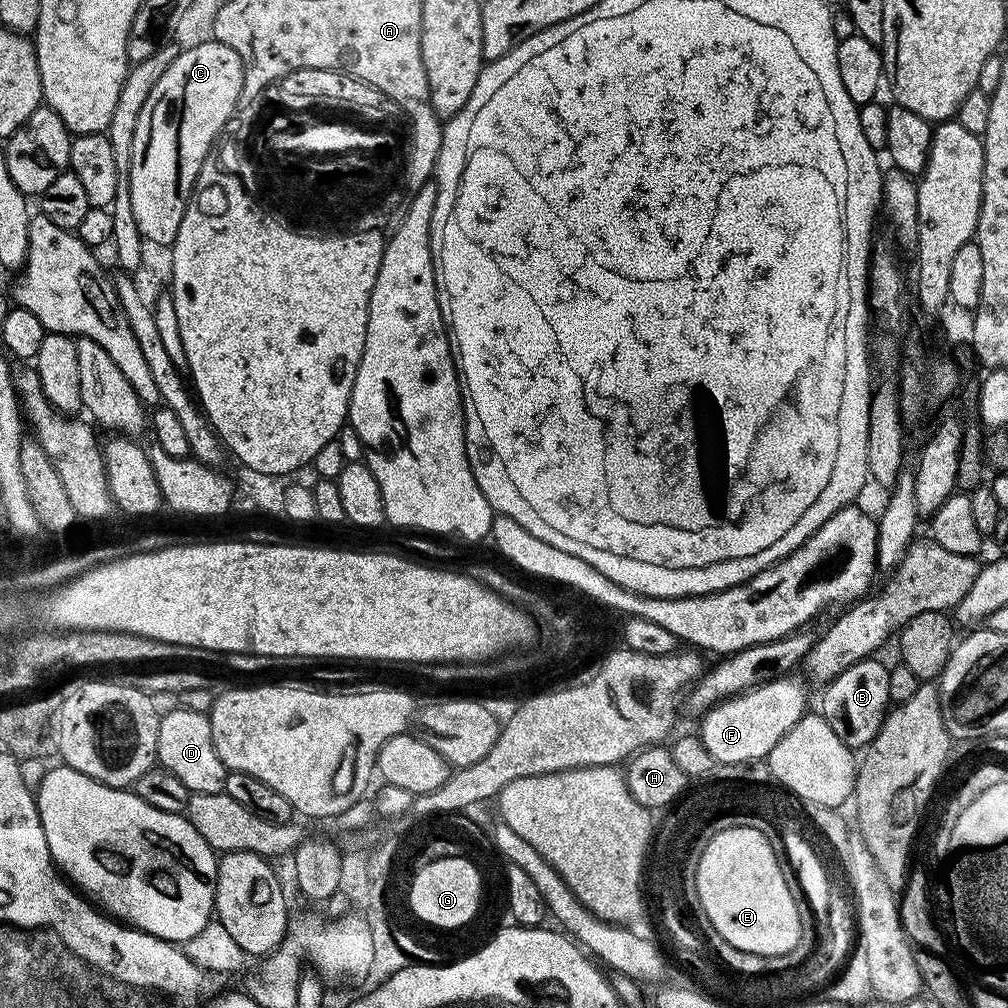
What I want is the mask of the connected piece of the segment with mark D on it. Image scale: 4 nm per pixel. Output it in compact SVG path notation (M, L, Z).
M173 707L173 712L164 712L158 726L156 759L159 767L178 778L191 793L218 794L224 790L229 769L214 750L214 738L208 716L202 712Z

